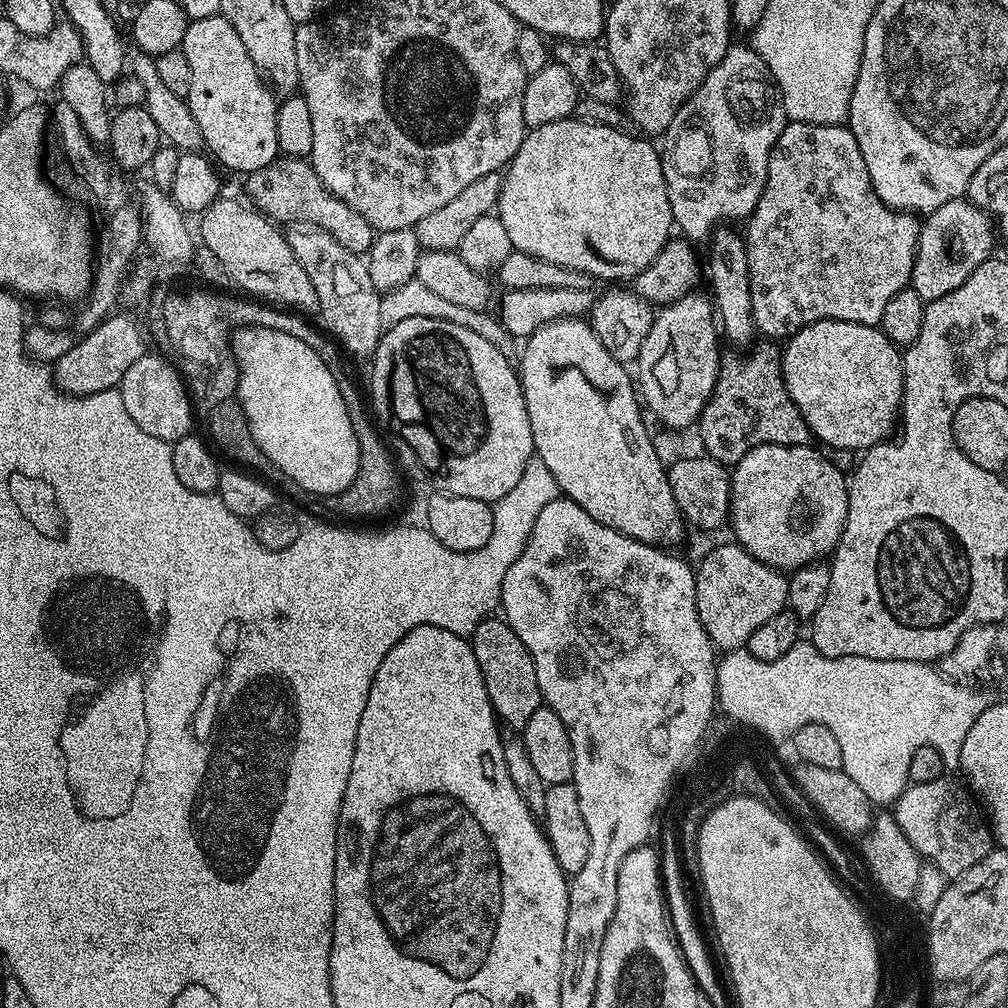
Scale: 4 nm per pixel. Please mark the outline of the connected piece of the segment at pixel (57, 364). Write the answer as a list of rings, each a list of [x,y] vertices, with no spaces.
[[[113,314],[91,329],[80,341],[64,351],[62,358],[54,361],[52,378],[56,387],[66,396],[89,396],[99,392],[111,392],[119,385],[120,379],[146,355],[144,336],[140,328],[128,316]]]

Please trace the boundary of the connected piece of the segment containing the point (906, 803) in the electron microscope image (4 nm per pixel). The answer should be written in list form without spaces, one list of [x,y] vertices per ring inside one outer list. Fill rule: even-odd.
[[[951,778],[921,784],[909,783],[894,805],[896,821],[902,834],[910,838],[910,846],[914,846],[918,855],[937,867],[947,878],[961,876],[970,870],[970,866],[986,858],[986,854],[994,848],[989,821],[982,815],[969,789],[960,784],[955,784]]]

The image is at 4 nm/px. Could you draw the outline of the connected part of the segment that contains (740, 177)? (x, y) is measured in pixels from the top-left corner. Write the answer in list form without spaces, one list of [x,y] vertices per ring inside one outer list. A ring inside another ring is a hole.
[[[747,43],[729,48],[722,62],[706,74],[698,90],[674,114],[662,137],[662,170],[672,207],[672,218],[689,241],[707,241],[725,222],[747,221],[758,206],[758,198],[768,185],[768,163],[782,134],[786,117],[780,88],[774,82],[766,62]]]

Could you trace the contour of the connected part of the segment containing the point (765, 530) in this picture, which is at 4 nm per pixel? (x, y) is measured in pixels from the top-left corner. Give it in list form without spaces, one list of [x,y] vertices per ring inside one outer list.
[[[759,444],[736,463],[732,478],[732,510],[730,529],[735,543],[749,552],[758,562],[791,574],[797,568],[815,564],[831,557],[846,522],[848,480],[826,457],[803,444]]]

